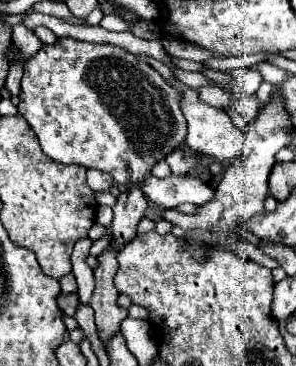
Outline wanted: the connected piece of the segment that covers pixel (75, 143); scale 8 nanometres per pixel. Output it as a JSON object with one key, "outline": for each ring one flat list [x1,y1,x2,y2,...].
{"outline":[[57,38,57,42,53,44,47,44,43,46,33,58,29,58,29,62,25,64,25,74,21,78,21,94,19,94,19,114,25,116,25,120,31,124,33,132,37,134,39,138,39,144,43,148,43,152,61,162,61,164,81,164,85,168,99,168,99,170,105,170,109,172,115,182,119,184,127,184,127,182,134,182,133,185,124,193,121,193,117,197,117,202,115,206,112,207,113,212,115,212,115,218,113,218,113,224,111,224,111,230,113,230,113,248,123,248,127,242,131,242,131,238,137,234,137,224,139,220,143,218,145,214,145,208,147,208,147,200,145,196,141,194,141,182,149,176,149,170,155,162,163,160,169,152,173,152,177,146,181,146,185,142,185,134,187,134,187,124,185,124,185,116,181,114,181,106,179,106,179,94,177,90,173,90,167,80,161,78,161,74,157,70,153,70,141,56,137,58,135,54,119,48,119,46,113,46,113,44,93,44,93,42,83,42,83,40,75,40,75,38]]}

